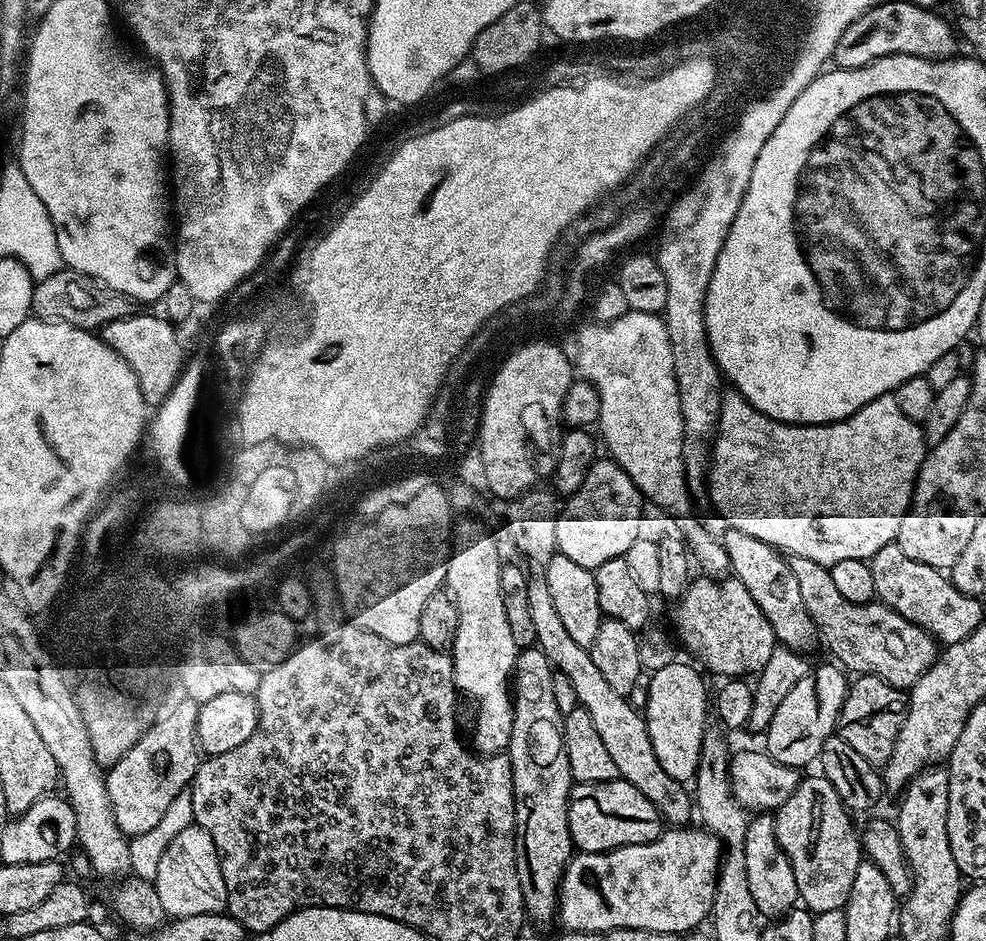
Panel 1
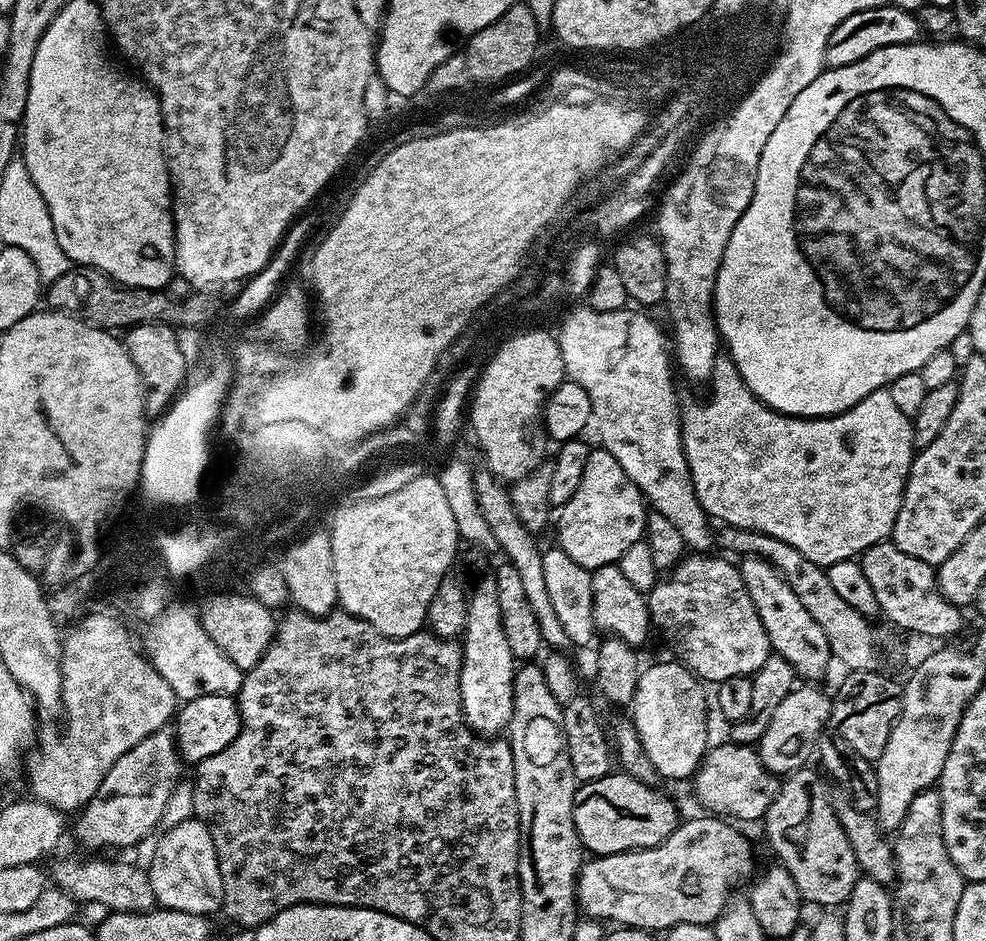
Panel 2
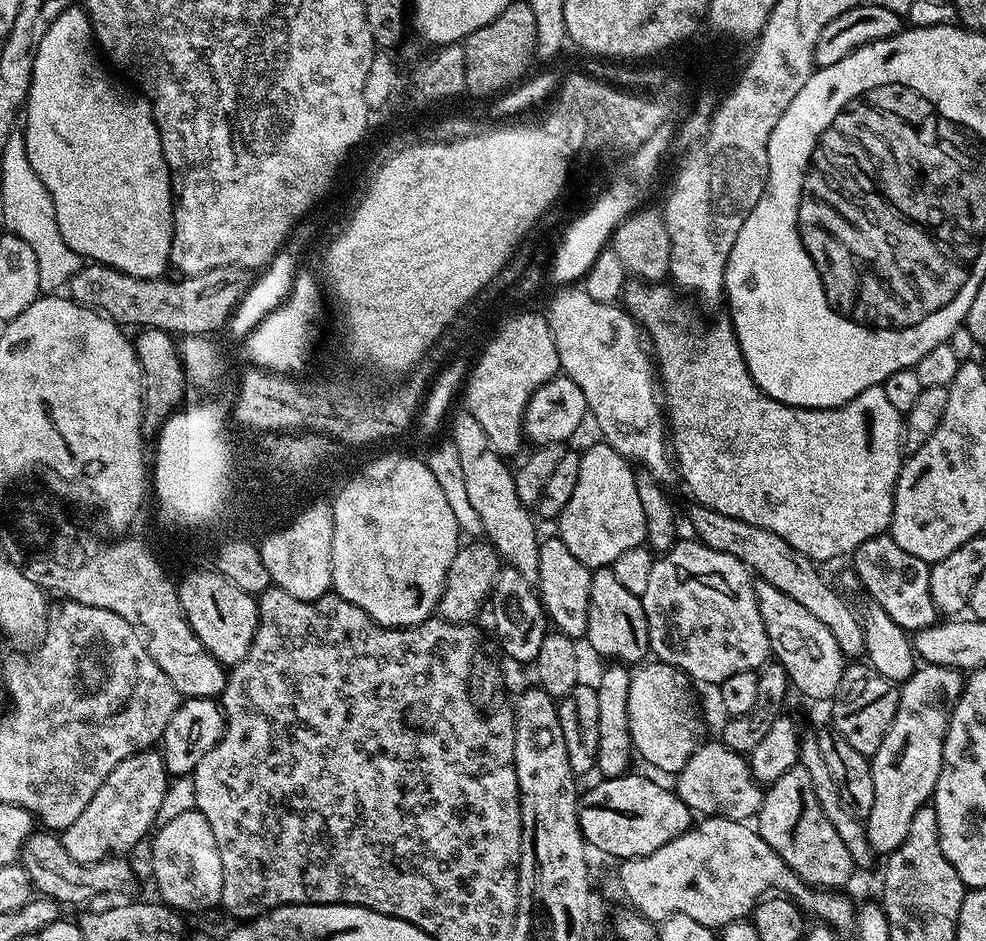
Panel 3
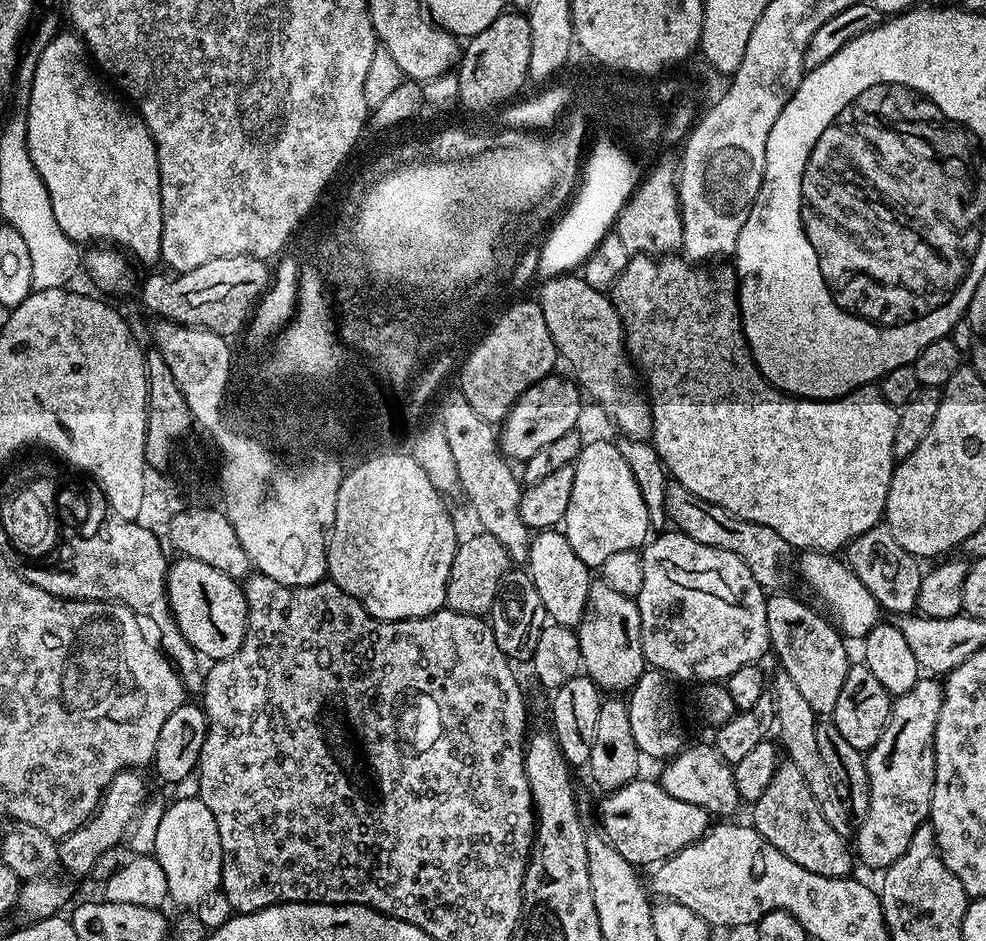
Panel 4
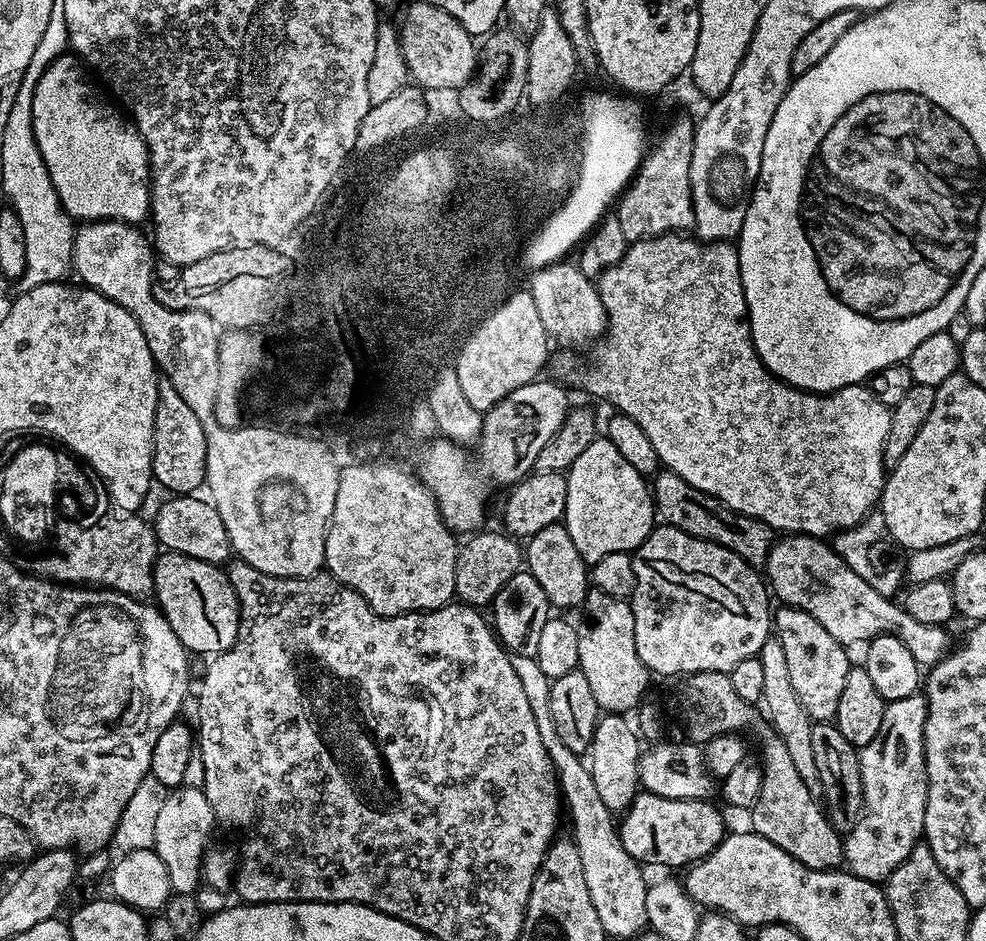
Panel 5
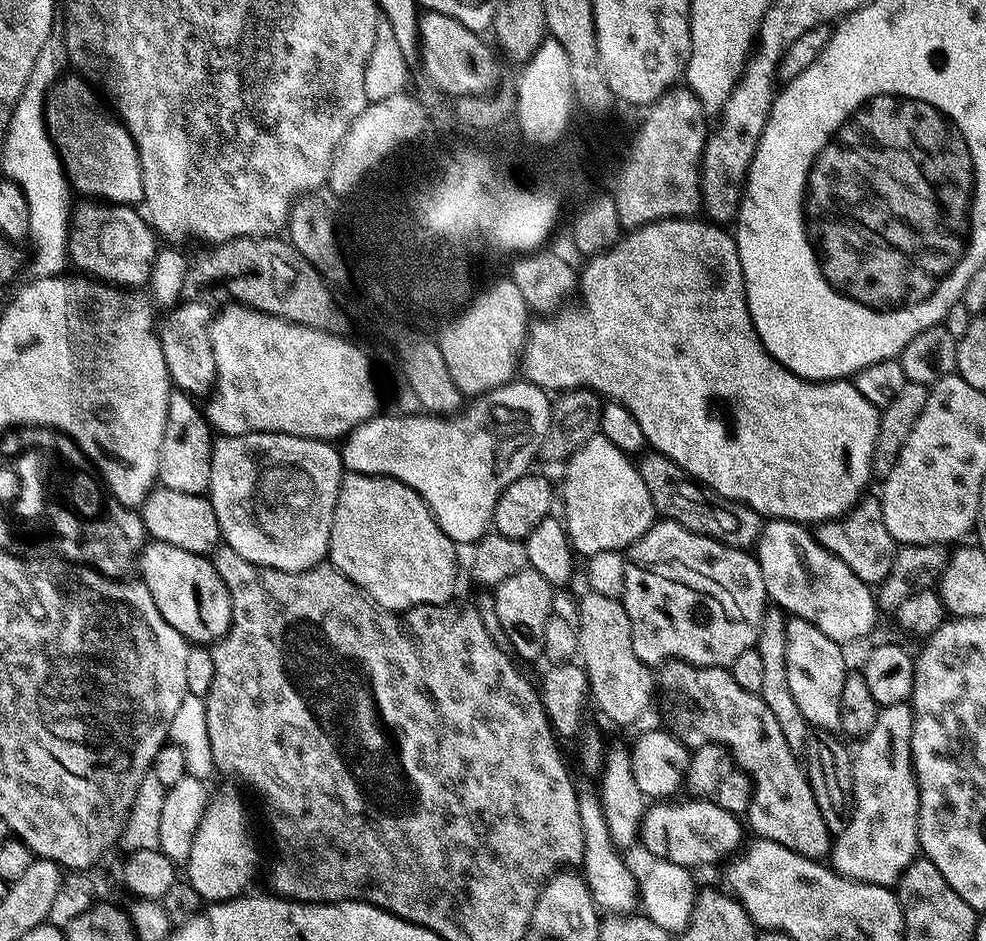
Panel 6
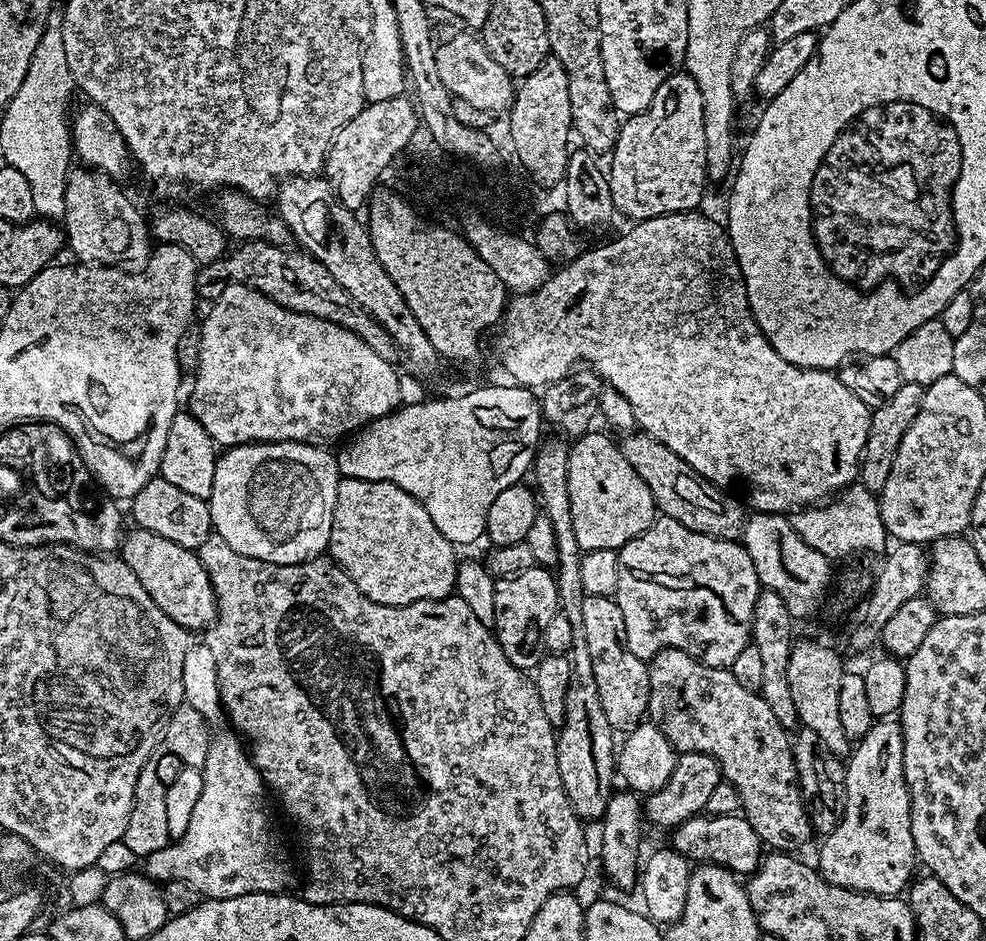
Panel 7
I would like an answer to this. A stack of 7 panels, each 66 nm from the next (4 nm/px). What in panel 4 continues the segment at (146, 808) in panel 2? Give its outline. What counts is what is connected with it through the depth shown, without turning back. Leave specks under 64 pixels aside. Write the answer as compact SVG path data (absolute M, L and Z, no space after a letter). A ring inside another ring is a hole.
M136 770L119 772L108 784L100 805L87 822L59 841L59 863L72 876L84 876L116 843L128 836L140 809L150 796L148 784Z

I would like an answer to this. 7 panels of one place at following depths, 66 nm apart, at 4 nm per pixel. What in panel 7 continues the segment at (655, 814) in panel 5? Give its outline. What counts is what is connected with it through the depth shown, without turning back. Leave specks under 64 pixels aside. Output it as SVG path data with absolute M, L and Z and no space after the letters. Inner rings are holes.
M701 814L682 822L671 833L671 847L692 862L721 864L737 874L751 874L760 866L762 845L754 826L743 816L710 816Z

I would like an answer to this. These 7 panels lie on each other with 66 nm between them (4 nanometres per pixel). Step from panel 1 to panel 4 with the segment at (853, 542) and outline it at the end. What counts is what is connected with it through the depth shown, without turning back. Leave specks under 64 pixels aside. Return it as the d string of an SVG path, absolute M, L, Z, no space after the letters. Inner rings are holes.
M665 254L659 258L632 256L626 270L618 274L618 278L610 289L612 305L616 307L620 325L624 328L626 351L642 377L648 407L652 410L650 443L660 455L660 460L667 468L669 477L675 483L686 486L690 494L698 494L698 498L706 498L706 502L714 502L714 506L722 506L722 510L734 514L739 520L749 520L758 522L762 526L770 526L770 530L782 534L784 541L793 549L839 553L839 548L840 551L847 549L851 540L884 520L886 494L890 494L894 467L894 434L900 417L899 411L882 398L880 389L876 386L855 388L854 391L833 400L805 400L803 396L789 396L788 393L769 384L767 378L758 370L752 352L748 349L748 340L744 337L735 271L731 267L716 267L720 266L697 266L676 254Z

